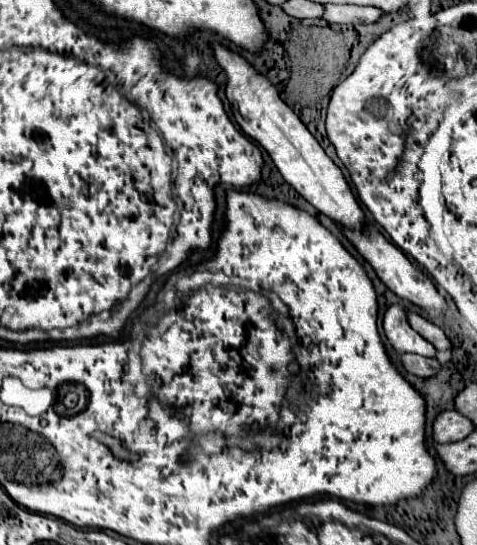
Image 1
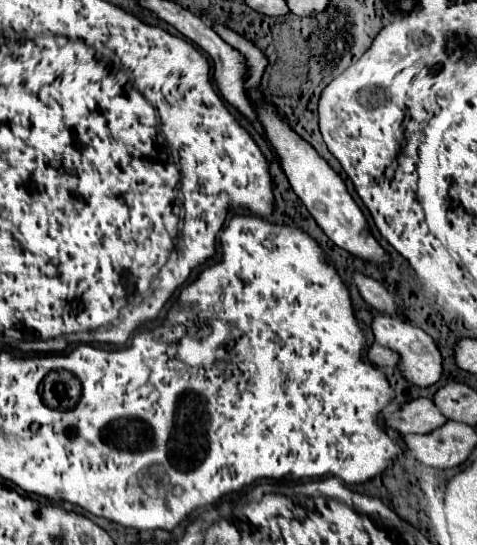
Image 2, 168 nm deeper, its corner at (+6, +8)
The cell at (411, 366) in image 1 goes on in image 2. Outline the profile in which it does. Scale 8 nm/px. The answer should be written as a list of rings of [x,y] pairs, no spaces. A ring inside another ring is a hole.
[[[373,345],[369,351],[367,351],[367,357],[373,365],[377,367],[397,367],[397,361],[401,361],[397,357],[397,353],[391,353],[391,349],[385,349],[381,345]]]

